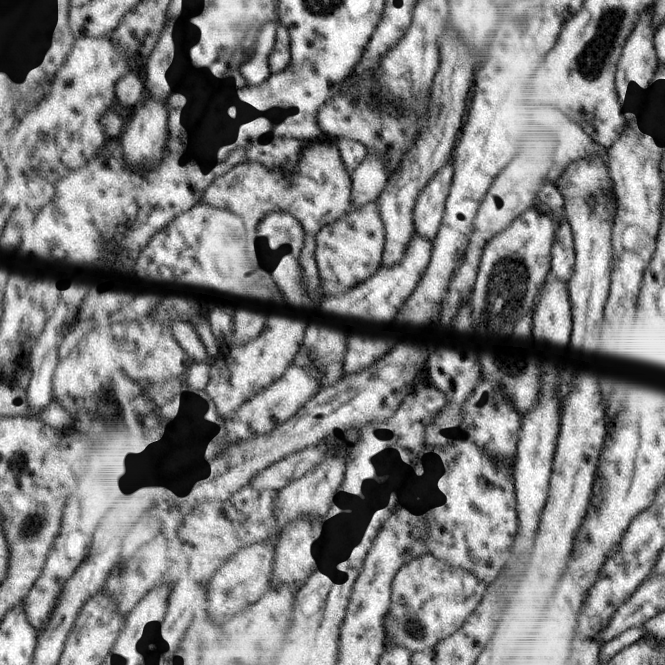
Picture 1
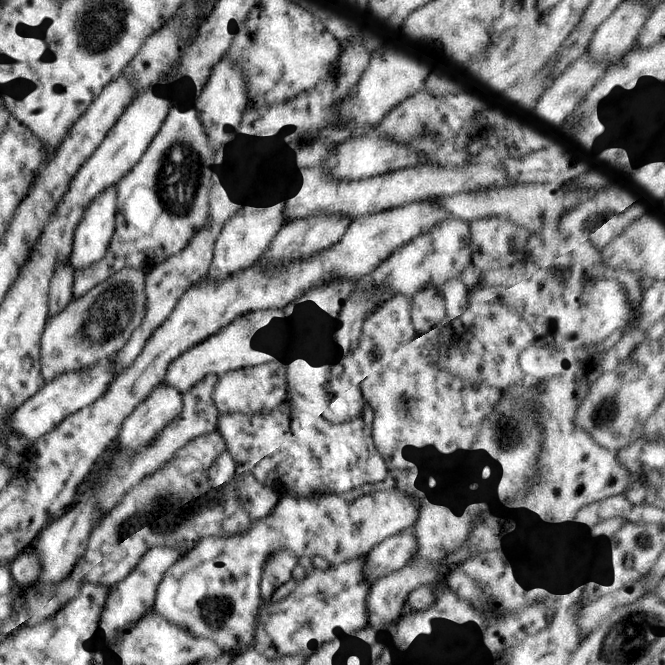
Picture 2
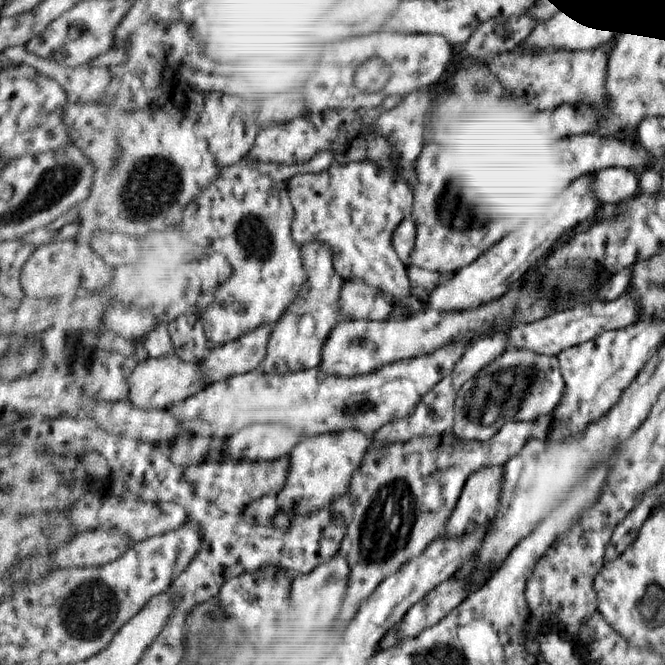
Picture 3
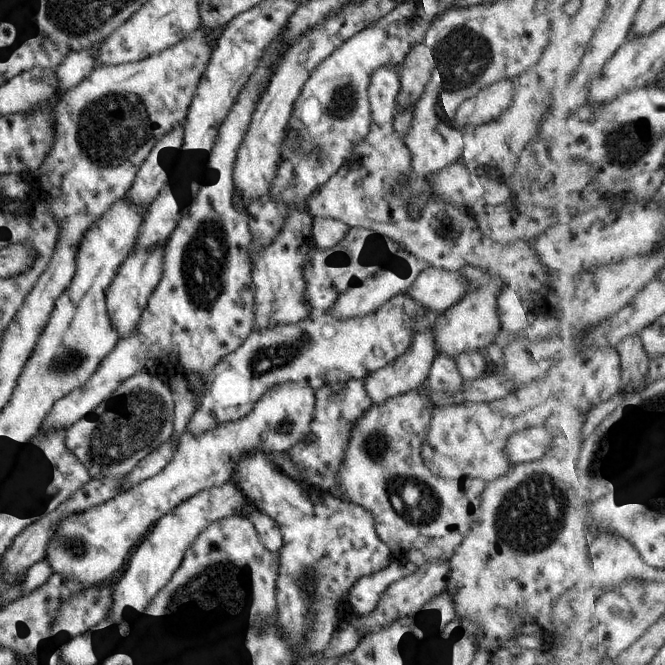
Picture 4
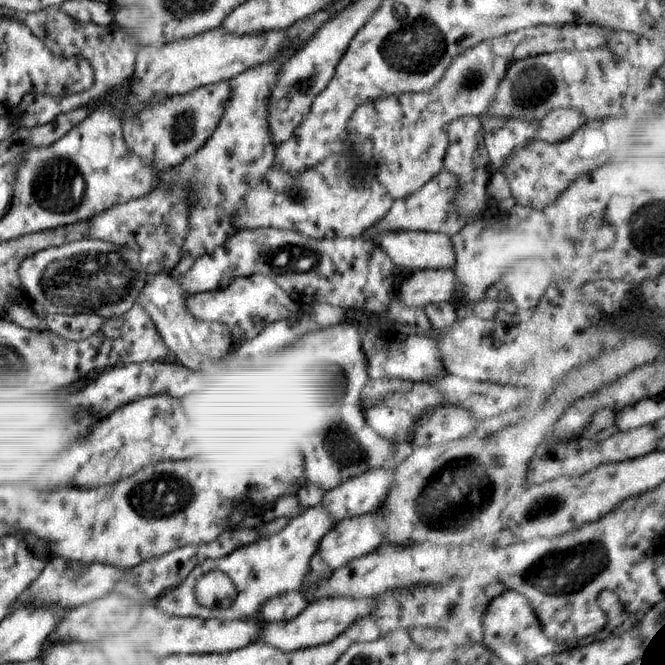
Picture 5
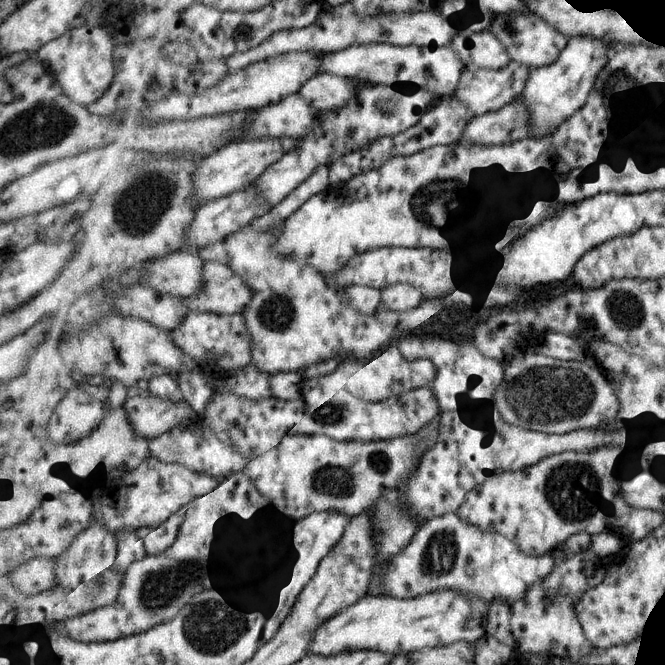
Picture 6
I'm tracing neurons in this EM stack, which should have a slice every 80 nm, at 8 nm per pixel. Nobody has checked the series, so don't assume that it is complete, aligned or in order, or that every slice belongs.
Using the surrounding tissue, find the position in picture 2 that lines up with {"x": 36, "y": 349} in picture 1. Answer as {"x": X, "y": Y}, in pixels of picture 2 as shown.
{"x": 638, "y": 352}

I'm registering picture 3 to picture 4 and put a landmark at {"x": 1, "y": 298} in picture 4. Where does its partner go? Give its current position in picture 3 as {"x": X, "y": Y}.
{"x": 593, "y": 547}

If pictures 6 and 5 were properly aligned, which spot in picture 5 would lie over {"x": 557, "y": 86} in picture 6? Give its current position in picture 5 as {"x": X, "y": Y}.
{"x": 45, "y": 610}

